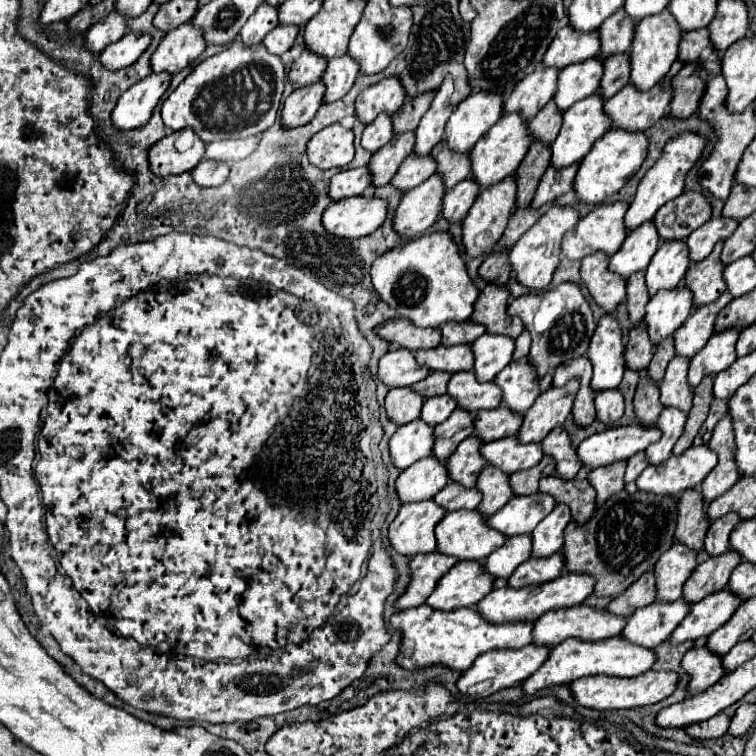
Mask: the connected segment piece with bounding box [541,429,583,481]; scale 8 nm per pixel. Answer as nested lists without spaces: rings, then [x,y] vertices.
[[[553,429],[543,441],[541,441],[541,449],[545,455],[555,459],[555,475],[567,479],[573,479],[577,475],[577,471],[583,467],[577,459],[575,449],[571,447],[569,435],[563,429]]]

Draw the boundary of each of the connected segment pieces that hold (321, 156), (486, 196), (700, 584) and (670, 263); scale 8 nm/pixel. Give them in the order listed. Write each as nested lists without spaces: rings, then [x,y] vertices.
[[[341,123],[315,133],[307,143],[307,157],[319,169],[345,167],[353,153],[353,131],[341,127]]]
[[[507,177],[499,185],[493,185],[491,189],[483,189],[477,195],[467,217],[463,219],[463,247],[469,257],[487,255],[493,251],[495,243],[501,239],[501,235],[507,227],[507,219],[509,219],[513,207],[515,207],[515,181],[513,181],[513,177]]]
[[[727,551],[719,557],[709,557],[707,561],[699,563],[683,585],[683,601],[693,605],[711,593],[725,589],[733,569],[739,563],[741,563],[741,557],[733,551]]]
[[[685,241],[663,243],[645,271],[649,297],[653,297],[659,289],[675,289],[683,279],[687,267],[689,267],[689,259],[687,259]]]

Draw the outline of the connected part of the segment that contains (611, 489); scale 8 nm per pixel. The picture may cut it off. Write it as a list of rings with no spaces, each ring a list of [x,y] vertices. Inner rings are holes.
[[[625,461],[607,465],[607,467],[599,467],[587,473],[587,481],[597,491],[595,509],[599,509],[599,505],[603,505],[607,497],[623,491],[623,473],[625,473]]]

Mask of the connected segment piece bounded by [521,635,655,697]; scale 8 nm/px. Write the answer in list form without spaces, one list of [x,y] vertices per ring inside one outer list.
[[[611,637],[609,641],[563,641],[563,645],[557,645],[551,649],[549,659],[521,683],[521,691],[527,697],[533,697],[545,687],[555,687],[555,685],[567,685],[579,677],[591,677],[591,675],[607,675],[607,677],[635,677],[651,669],[655,661],[655,653],[651,649],[643,649],[639,645],[631,645],[623,637]]]

